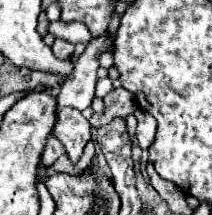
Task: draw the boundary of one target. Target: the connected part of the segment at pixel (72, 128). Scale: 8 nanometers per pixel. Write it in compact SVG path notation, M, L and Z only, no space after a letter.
M64 107L58 111L52 135L64 145L68 159L76 165L84 145L90 141L90 123L78 109Z

